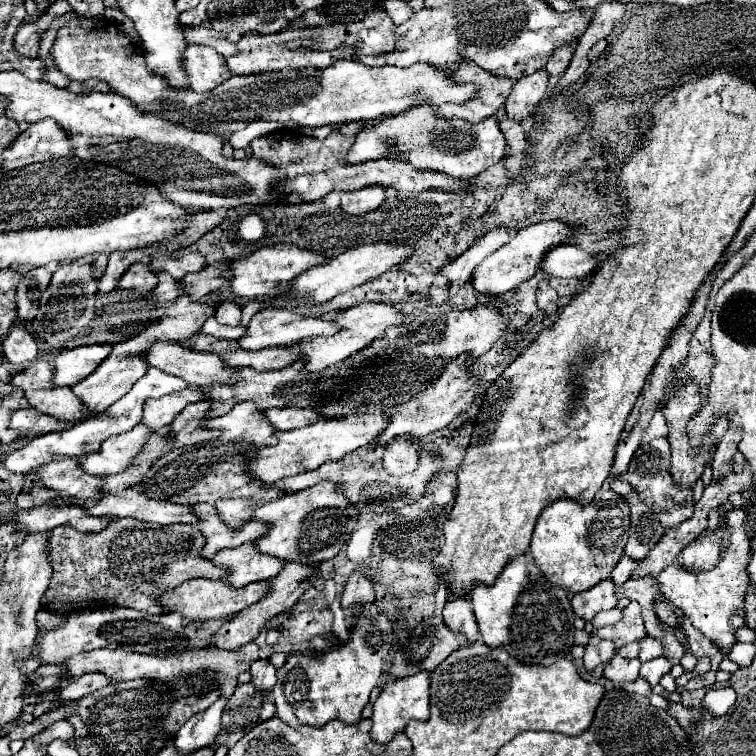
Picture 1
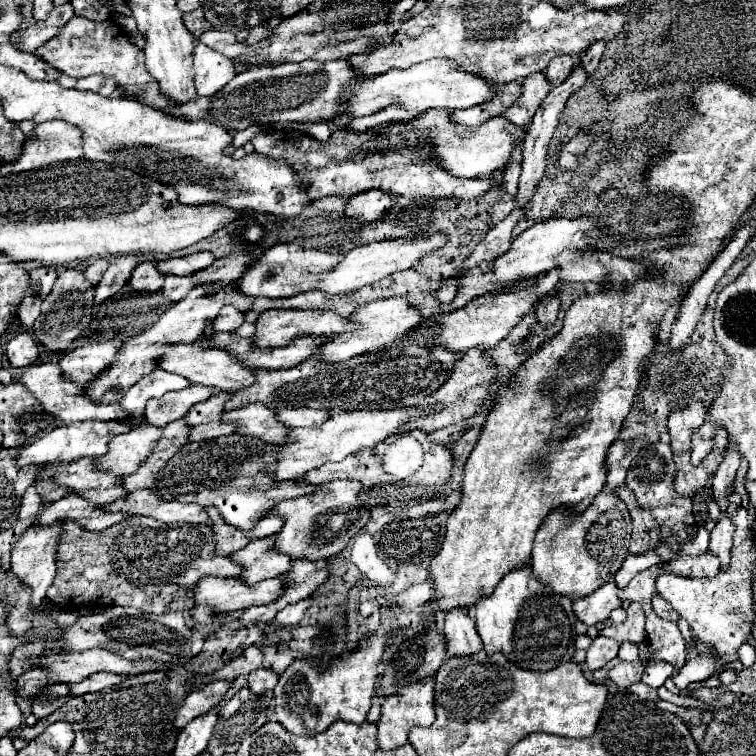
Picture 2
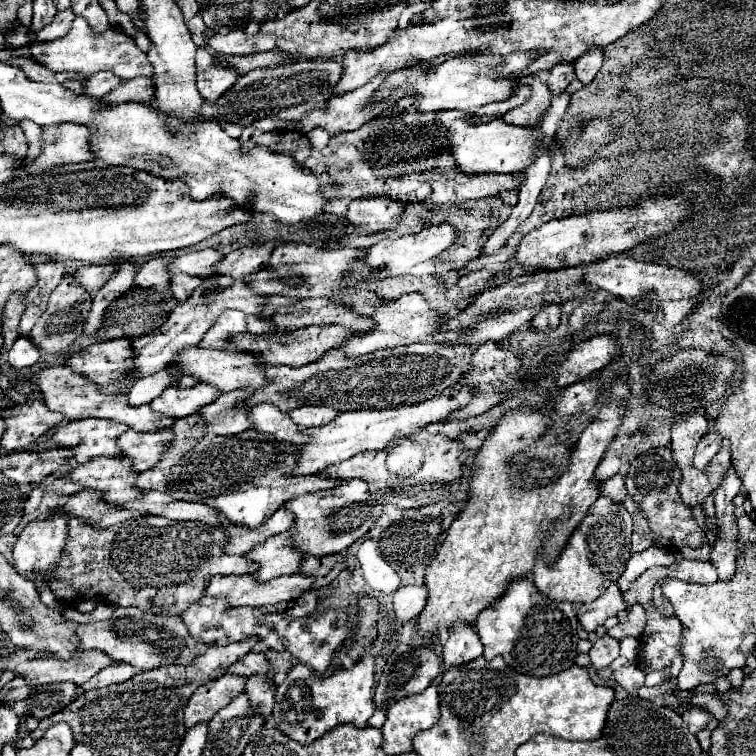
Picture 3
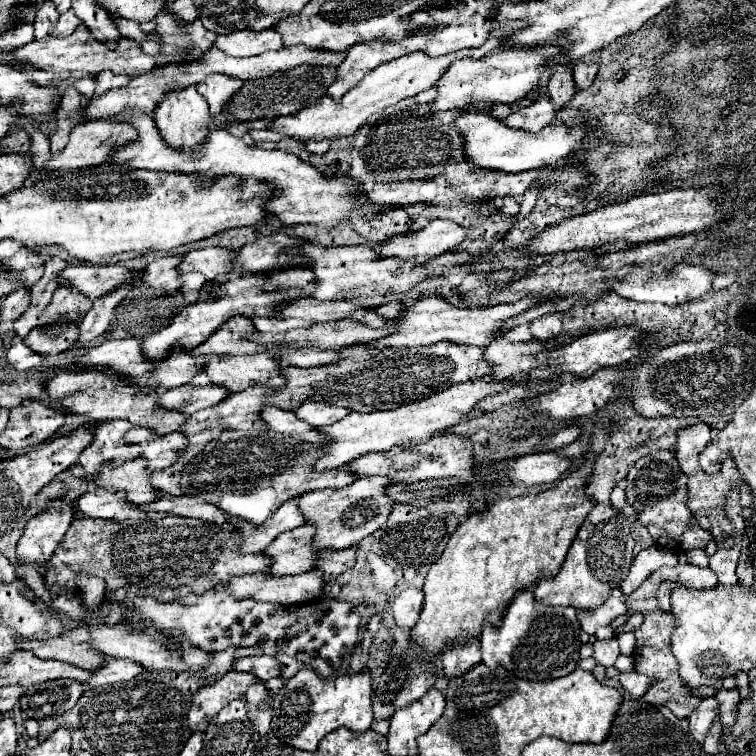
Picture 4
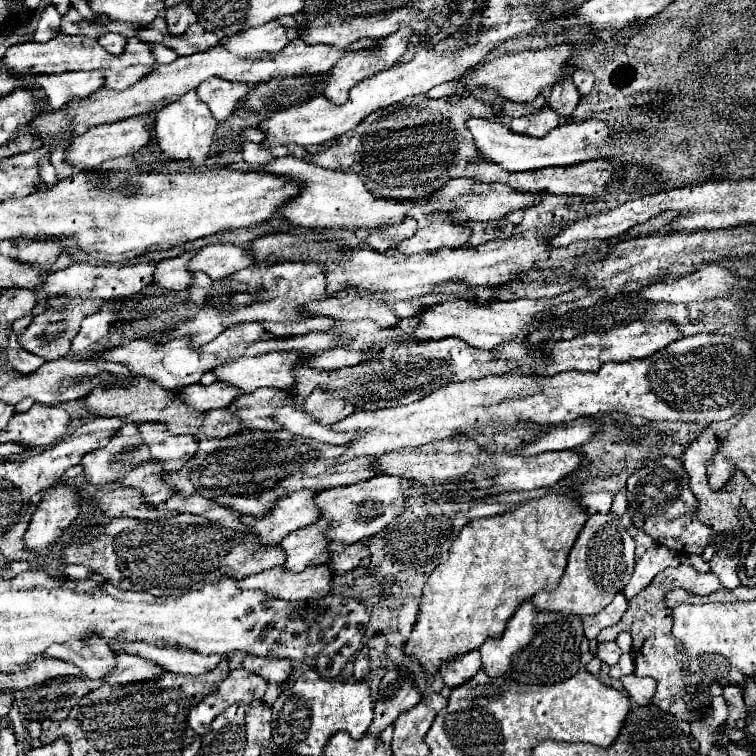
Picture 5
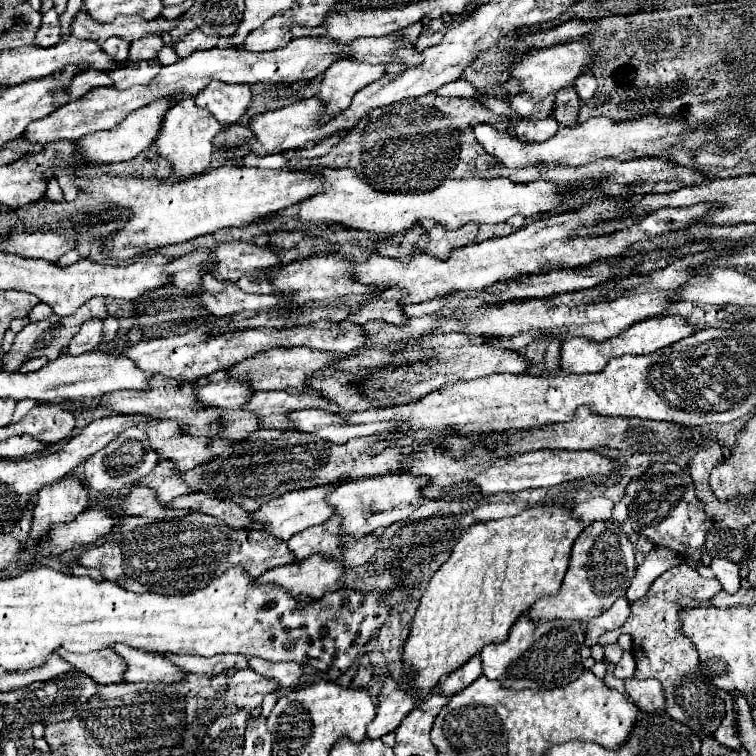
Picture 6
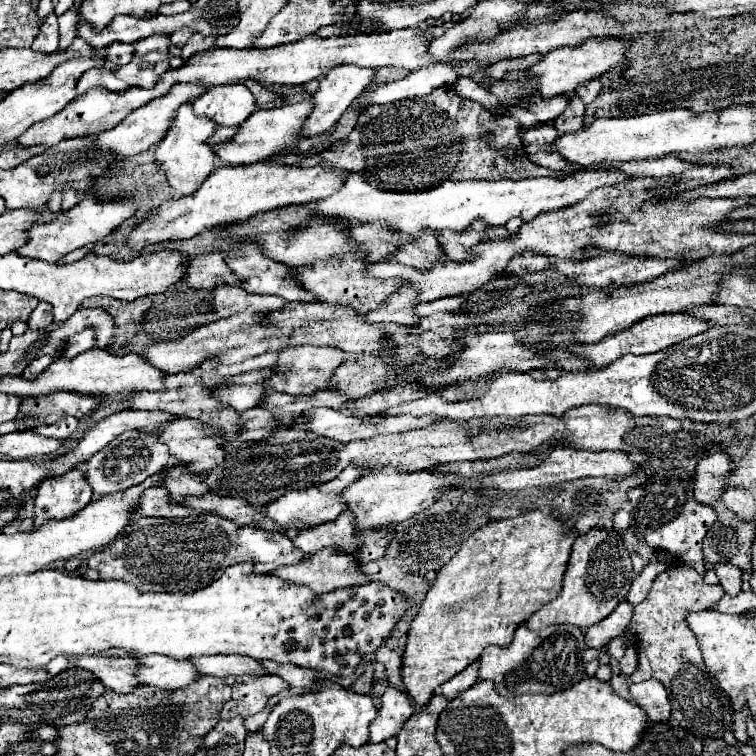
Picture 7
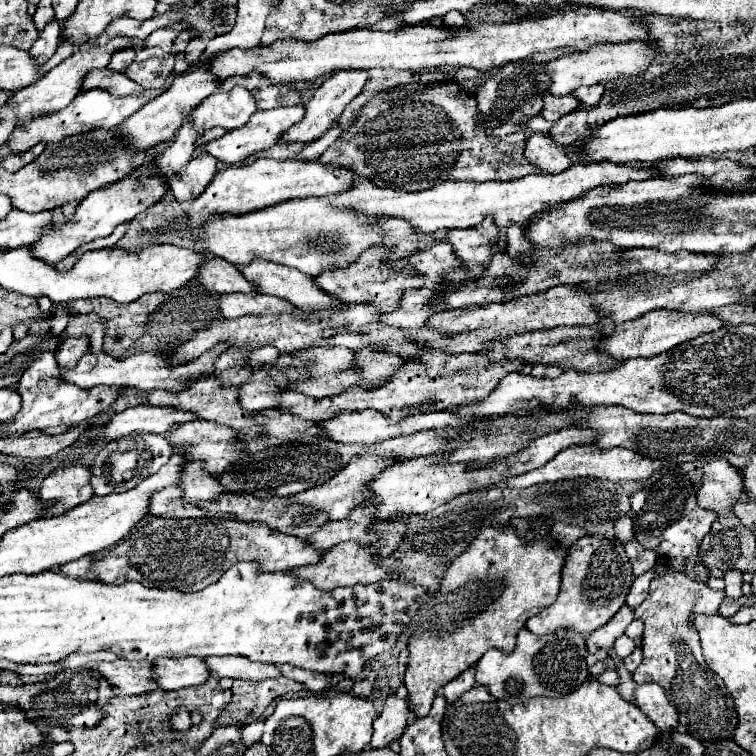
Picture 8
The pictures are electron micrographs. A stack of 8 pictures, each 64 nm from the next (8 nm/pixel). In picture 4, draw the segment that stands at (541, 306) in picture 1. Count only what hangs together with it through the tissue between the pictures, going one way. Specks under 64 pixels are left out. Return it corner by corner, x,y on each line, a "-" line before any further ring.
548,314
548,316
542,316
538,320
534,320
530,324
530,334
538,340
550,340
550,338
558,338
562,332
562,322
554,316
554,314

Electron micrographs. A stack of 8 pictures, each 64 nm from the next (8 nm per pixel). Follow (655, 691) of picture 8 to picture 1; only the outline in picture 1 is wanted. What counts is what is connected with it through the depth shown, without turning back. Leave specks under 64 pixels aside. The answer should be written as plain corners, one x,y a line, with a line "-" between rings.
614,656
608,664
606,664
606,670
604,670
604,678
612,680
614,684
622,684
622,682
632,682
638,678
638,672
640,672
640,660
638,658
632,658
632,660
626,660
622,656

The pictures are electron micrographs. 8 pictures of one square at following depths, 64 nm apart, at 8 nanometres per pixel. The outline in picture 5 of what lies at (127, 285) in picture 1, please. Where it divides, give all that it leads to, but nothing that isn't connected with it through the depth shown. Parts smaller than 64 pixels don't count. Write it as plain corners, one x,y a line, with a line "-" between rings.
184,252
176,258
170,260
162,260
156,266
156,276
154,276
154,284
160,284
168,290
186,290
192,286
192,278
194,274
188,270
188,262
196,252

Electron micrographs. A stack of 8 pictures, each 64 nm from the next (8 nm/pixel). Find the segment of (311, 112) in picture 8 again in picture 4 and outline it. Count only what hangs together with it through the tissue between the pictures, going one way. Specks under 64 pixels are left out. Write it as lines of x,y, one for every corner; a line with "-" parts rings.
360,44
352,46
344,62
338,66
338,76
328,90
328,96
334,98
336,102
342,100
346,90
356,86
374,68
376,68
376,62
370,62
370,48
360,48

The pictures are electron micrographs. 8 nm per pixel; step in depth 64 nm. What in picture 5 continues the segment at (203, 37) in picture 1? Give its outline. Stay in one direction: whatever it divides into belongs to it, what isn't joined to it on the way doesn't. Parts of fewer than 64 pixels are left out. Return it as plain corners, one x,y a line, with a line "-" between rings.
278,20
264,26
250,28
250,32
238,32
226,42
226,50
234,54
254,54
254,52
274,52
288,44
286,30

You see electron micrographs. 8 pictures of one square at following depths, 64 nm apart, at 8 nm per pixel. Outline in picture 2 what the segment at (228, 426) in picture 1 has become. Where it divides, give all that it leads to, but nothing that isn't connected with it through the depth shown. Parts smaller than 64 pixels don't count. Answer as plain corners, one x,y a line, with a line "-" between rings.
262,402
226,412
222,420
236,422
238,434
256,436
270,444
286,444
286,440
290,440
290,438
284,438
284,424
276,418
276,412
264,406

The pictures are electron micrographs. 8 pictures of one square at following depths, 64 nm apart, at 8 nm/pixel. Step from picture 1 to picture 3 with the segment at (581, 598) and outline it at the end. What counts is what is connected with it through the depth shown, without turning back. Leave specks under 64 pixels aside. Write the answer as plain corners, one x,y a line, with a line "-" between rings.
612,584
598,600
590,604
582,604
576,610
576,616
586,632
594,632
598,626
602,626
610,616
616,616
618,612
626,610
626,602
622,600
622,592
618,584

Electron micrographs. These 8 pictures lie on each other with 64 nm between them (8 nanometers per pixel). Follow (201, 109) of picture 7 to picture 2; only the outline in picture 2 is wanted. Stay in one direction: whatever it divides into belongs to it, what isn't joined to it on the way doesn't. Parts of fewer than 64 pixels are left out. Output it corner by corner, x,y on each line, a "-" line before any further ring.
196,44
194,48
194,68
200,96
214,96
236,76
234,62
204,44

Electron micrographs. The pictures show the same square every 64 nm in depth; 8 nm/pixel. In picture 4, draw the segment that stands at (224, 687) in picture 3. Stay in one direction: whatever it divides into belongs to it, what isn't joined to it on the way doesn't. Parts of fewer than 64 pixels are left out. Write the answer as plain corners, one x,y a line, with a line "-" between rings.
230,670
224,678
208,688
200,689
194,695
192,708
186,716
188,726
192,732
205,733
212,718
234,698
244,698
250,684
260,682
254,674

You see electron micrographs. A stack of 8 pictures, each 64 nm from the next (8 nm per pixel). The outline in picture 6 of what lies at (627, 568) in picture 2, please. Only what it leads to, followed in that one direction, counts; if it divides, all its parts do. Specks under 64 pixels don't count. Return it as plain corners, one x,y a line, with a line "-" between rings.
658,546
652,548
650,554
646,556
646,562
636,568
636,576
626,594
628,602
640,600
660,574
664,574
666,570
678,564
682,564
682,558
676,552
668,552
668,548
658,548

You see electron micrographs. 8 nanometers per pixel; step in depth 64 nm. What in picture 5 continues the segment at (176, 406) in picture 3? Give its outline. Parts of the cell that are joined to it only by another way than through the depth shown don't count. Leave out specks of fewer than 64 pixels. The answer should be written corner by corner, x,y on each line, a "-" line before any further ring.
216,382
210,386
202,386
202,384
186,386
180,396
192,408
206,412
206,410
214,410
214,408
228,408
238,396
242,396
242,392
230,384

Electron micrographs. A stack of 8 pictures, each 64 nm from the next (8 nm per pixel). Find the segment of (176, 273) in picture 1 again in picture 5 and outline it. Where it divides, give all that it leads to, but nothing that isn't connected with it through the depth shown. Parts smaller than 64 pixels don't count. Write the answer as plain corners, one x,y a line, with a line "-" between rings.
210,244
204,246
194,256
194,260
190,260
190,270
192,272
202,270
212,280
222,280
252,264
254,264
254,256
250,248
242,248
234,244

